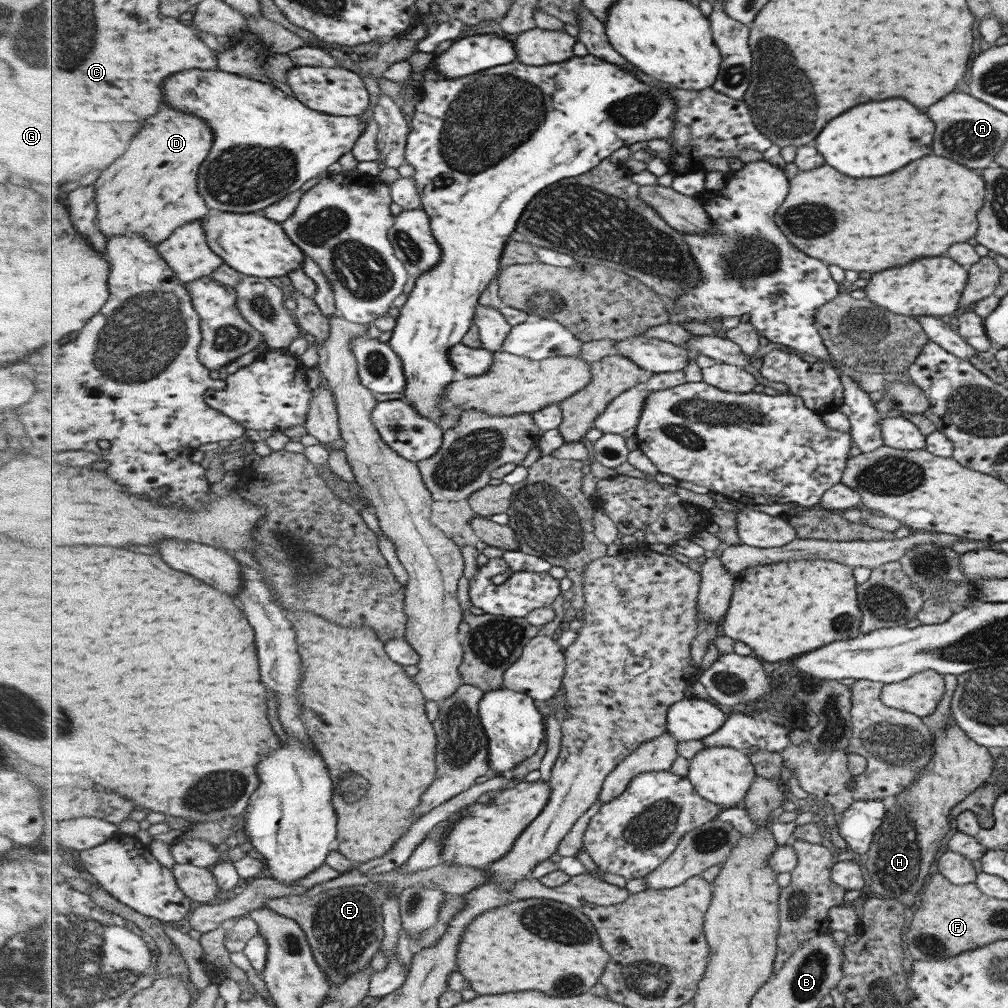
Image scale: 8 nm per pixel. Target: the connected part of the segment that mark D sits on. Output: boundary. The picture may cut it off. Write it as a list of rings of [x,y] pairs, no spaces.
[[[167,106],[157,118],[149,118],[143,124],[145,128],[137,134],[133,146],[129,146],[129,150],[123,154],[125,158],[121,158],[121,162],[113,162],[113,166],[105,170],[105,174],[101,174],[95,184],[99,204],[97,226],[105,236],[141,234],[149,242],[159,245],[168,240],[177,229],[181,229],[181,226],[207,216],[211,210],[204,196],[197,192],[197,174],[200,174],[201,166],[213,148],[213,130],[203,120],[181,114]]]

